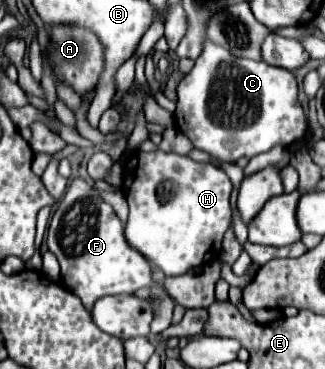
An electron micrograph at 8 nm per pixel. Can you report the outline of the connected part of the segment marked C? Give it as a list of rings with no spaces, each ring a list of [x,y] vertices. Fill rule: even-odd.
[[[205,42],[201,56],[195,60],[195,66],[177,86],[177,110],[175,124],[195,148],[209,152],[215,158],[235,162],[243,156],[253,158],[261,152],[271,150],[273,146],[291,146],[293,142],[303,140],[307,126],[307,118],[297,98],[297,80],[289,70],[271,66],[267,62],[253,62],[247,58],[235,58],[223,46],[213,42]]]

